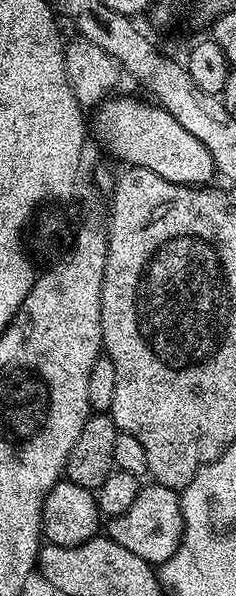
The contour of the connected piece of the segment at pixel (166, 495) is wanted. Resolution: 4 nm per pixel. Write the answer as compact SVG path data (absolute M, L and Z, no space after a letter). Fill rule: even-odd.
M156 484L142 485L139 496L118 518L108 519L107 536L127 548L127 552L135 552L139 560L147 560L150 564L160 564L171 560L181 543L185 521L183 520L183 508L181 507L181 496L178 491L159 486Z

